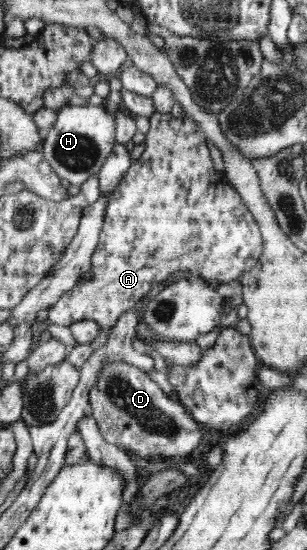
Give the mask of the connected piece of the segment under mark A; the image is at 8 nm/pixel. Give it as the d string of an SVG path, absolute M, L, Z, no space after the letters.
M160 112L149 119L150 131L144 142L146 150L126 171L115 196L106 206L104 226L91 257L92 278L77 283L48 309L48 324L72 326L74 322L86 319L98 322L100 334L89 343L94 351L106 344L120 315L144 298L156 284L177 275L195 274L202 275L213 285L236 281L242 273L258 264L264 250L259 224L234 186L227 181L226 174L216 170L206 148L206 137L197 129L194 120L184 114L181 118L174 118L170 113Z

